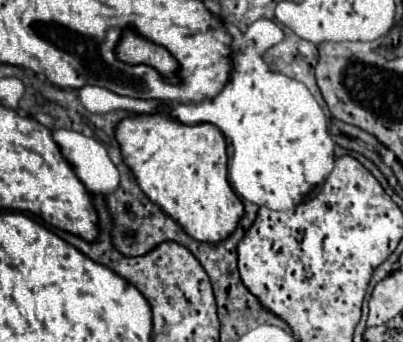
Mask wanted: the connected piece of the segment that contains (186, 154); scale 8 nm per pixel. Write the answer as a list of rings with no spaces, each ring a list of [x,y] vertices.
[[[167,112],[137,114],[117,124],[117,140],[123,160],[133,170],[141,190],[175,218],[189,236],[215,244],[235,230],[243,216],[243,204],[229,186],[227,142],[217,126],[185,126]]]

